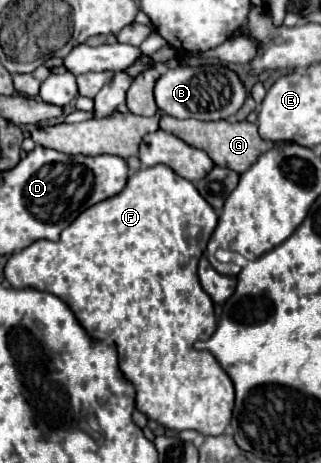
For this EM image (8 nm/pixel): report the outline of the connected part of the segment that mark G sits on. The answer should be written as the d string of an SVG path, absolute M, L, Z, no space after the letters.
M164 115L160 119L160 129L168 131L168 133L174 133L176 137L180 137L182 141L186 141L192 147L204 149L216 165L228 167L236 173L244 173L250 165L254 165L254 161L258 161L258 157L262 153L266 153L274 147L274 143L262 139L260 133L258 133L258 127L254 123L248 123L248 121L240 121L240 123L198 121L198 119L176 119L176 117Z

